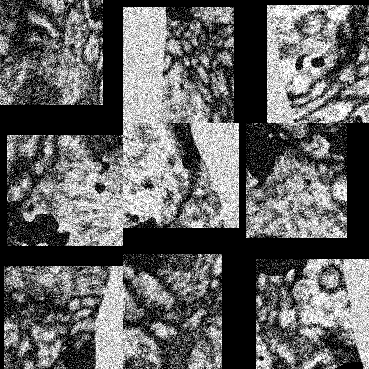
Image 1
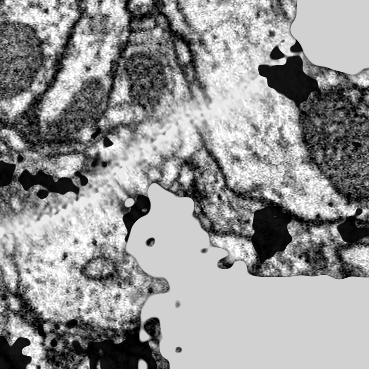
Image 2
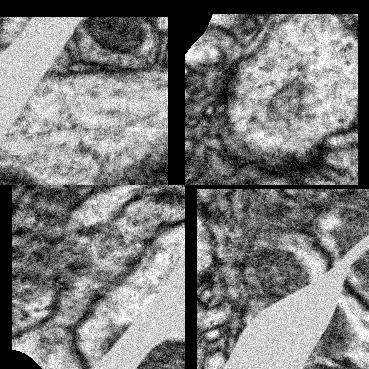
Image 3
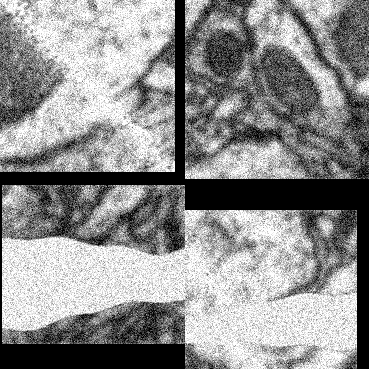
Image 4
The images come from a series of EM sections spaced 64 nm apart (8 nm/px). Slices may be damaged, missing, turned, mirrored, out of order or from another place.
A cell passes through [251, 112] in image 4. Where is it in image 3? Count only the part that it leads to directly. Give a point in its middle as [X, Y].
[218, 287]

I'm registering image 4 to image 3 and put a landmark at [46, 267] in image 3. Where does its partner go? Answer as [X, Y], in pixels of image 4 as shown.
[51, 215]

